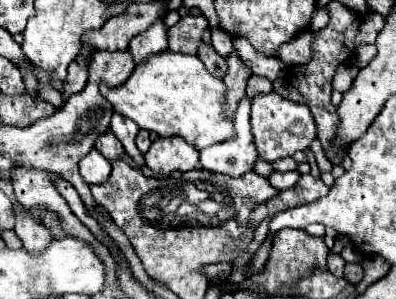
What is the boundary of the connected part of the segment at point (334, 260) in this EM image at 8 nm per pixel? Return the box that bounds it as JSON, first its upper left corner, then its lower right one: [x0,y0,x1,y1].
[328,255,344,277]

